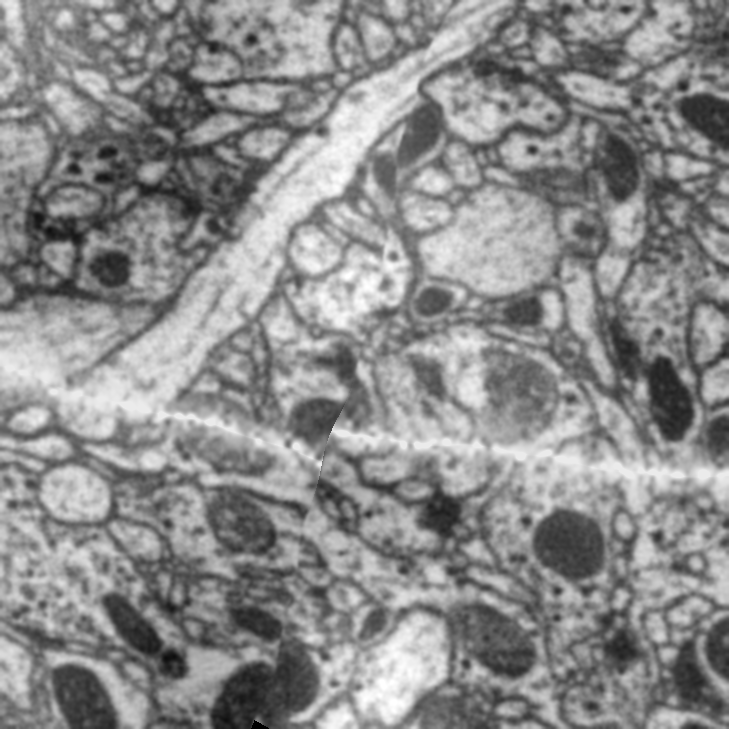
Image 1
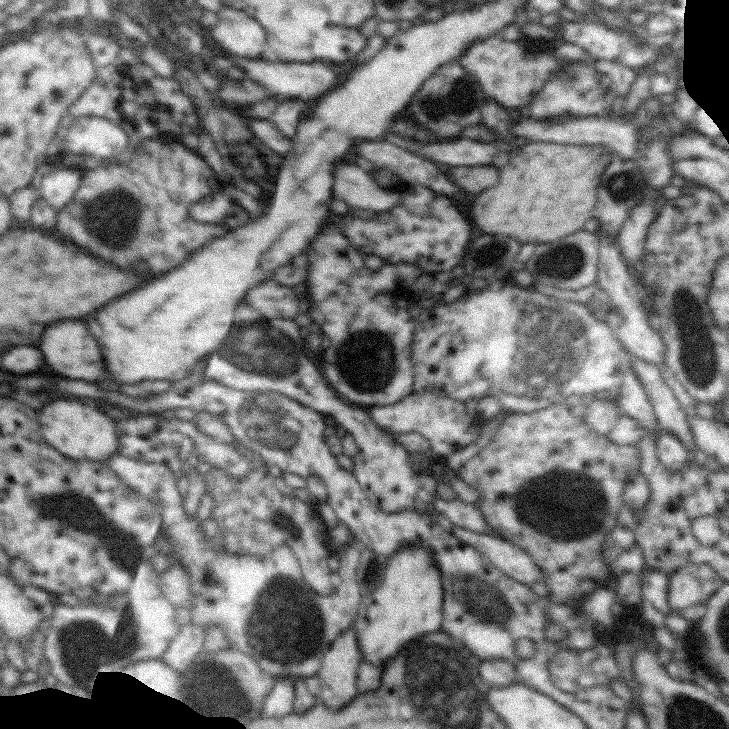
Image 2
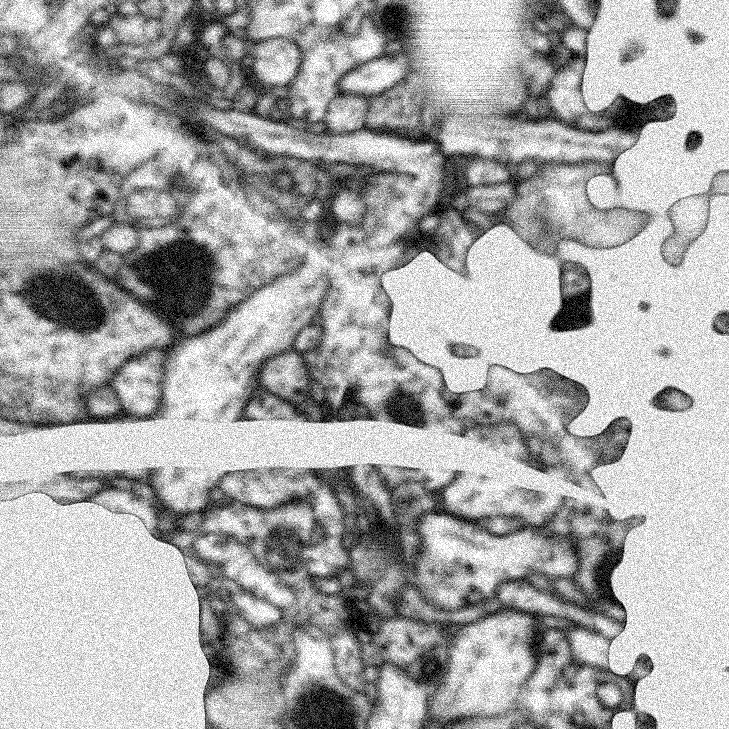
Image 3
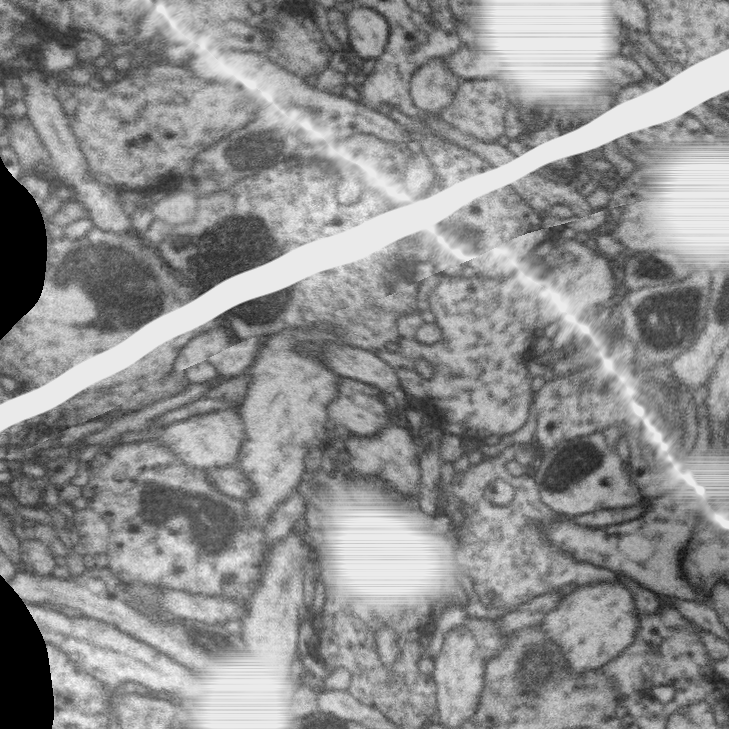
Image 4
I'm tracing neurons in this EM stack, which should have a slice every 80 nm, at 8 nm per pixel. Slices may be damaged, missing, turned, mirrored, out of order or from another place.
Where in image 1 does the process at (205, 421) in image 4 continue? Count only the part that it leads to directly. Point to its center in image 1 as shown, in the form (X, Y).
(71, 494)

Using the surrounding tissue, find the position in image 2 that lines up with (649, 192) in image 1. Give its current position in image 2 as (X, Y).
(679, 145)

